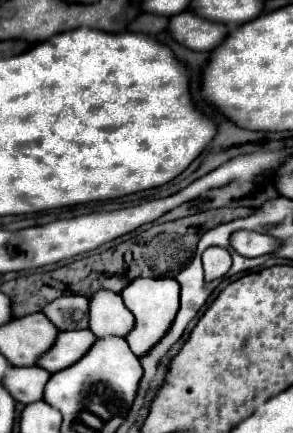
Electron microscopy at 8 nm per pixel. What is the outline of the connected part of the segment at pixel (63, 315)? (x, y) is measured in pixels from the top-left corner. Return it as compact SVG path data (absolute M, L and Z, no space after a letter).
M60 296L42 310L58 330L88 328L88 298Z

